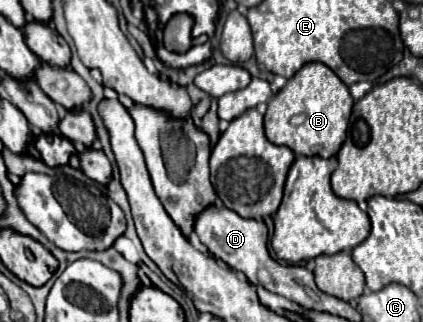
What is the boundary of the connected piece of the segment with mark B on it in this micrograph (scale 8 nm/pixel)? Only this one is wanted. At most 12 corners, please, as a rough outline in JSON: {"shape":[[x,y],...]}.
{"shape":[[307,63],[269,99],[265,135],[295,155],[333,157],[349,87]]}

